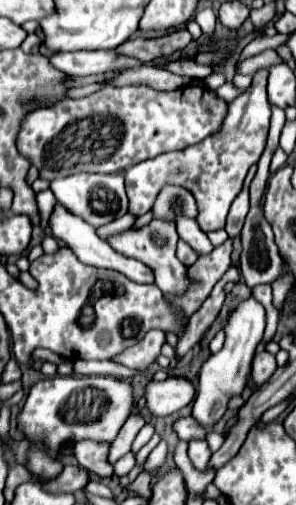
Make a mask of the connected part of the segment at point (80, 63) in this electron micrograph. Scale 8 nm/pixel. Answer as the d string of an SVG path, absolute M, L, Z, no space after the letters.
M75 51L75 53L55 53L51 55L49 63L73 77L83 75L97 75L113 69L131 69L141 65L137 59L117 57L113 51Z

